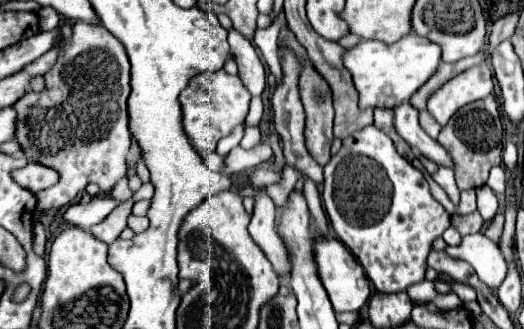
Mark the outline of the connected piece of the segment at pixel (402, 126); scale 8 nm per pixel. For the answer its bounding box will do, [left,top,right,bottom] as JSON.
[393,101,453,167]

